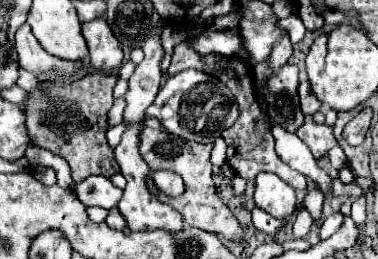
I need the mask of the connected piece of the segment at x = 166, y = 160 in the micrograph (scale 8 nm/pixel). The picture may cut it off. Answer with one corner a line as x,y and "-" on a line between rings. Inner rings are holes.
147,118
145,128
141,132
141,156
151,166
151,170
171,170
171,172
179,174
185,182
185,192
177,198
169,198
151,180
149,188
159,196
159,200
173,206
183,216
183,222
187,226
195,226
195,228
219,234
223,238
241,240
243,230
241,230
237,218
221,202
221,198
215,196
215,184
213,184
211,160
209,160
211,148
213,148
211,144
199,144
199,142
187,142
185,138
175,138
175,134
169,134
167,130
163,130
163,126
157,118

